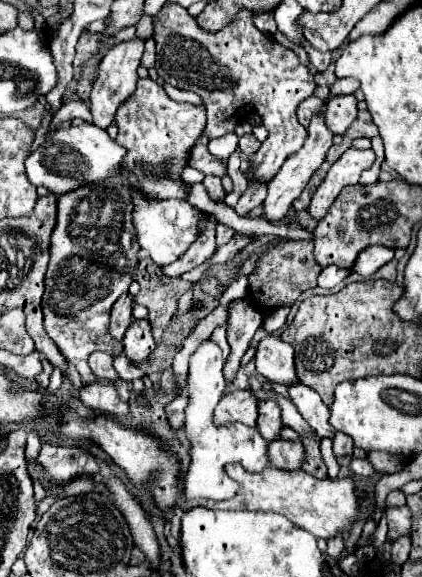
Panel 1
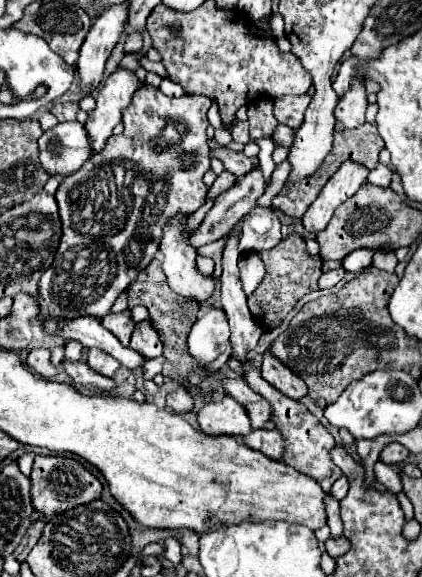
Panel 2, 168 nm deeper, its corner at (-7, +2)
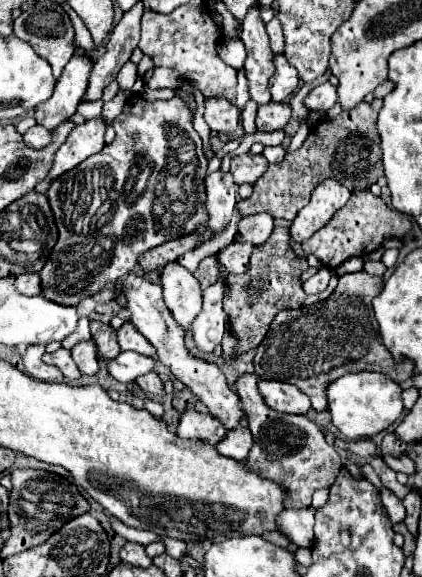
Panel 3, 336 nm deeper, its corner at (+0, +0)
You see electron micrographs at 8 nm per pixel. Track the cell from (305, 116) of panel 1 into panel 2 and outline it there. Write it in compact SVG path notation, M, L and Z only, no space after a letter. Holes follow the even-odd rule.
M310 94L286 96L284 100L276 100L274 102L274 116L278 118L278 122L288 124L294 130L298 130L300 124L304 122L304 112L306 112L310 100L312 100Z

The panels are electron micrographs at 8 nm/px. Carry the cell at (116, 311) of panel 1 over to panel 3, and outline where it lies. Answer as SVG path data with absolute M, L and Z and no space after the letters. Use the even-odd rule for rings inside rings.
M91 322L91 338L97 344L97 358L105 358L105 360L113 360L119 354L119 346L117 346L117 332L103 322Z

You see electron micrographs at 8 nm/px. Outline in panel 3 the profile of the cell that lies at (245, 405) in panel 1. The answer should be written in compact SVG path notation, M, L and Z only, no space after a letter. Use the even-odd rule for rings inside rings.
M189 410L189 414L181 416L175 434L183 440L201 440L215 446L217 442L221 442L221 438L225 438L227 430L221 428L221 424L215 422L213 416Z

